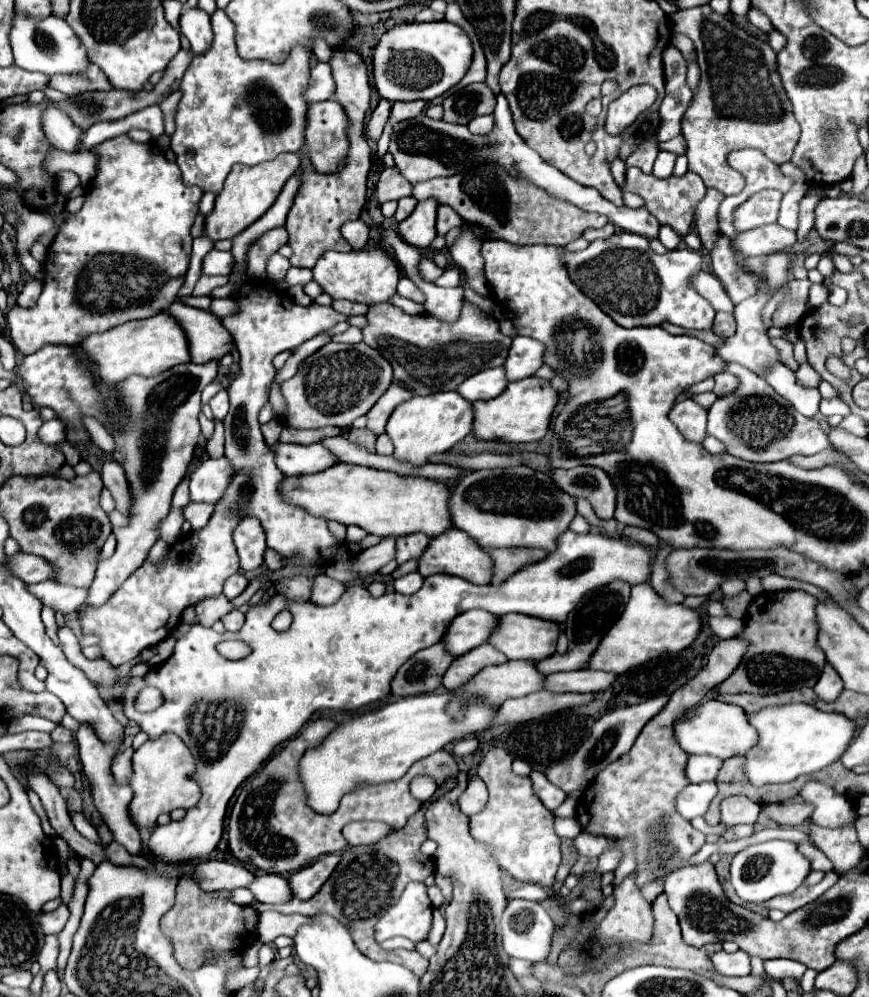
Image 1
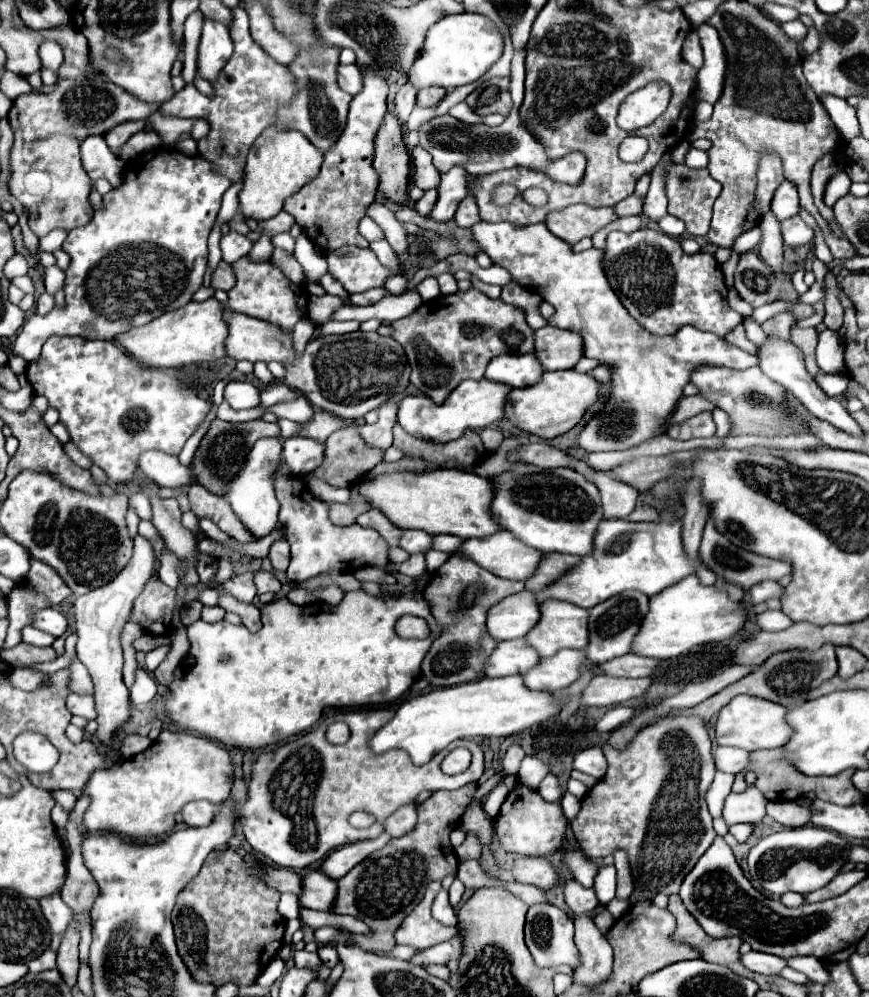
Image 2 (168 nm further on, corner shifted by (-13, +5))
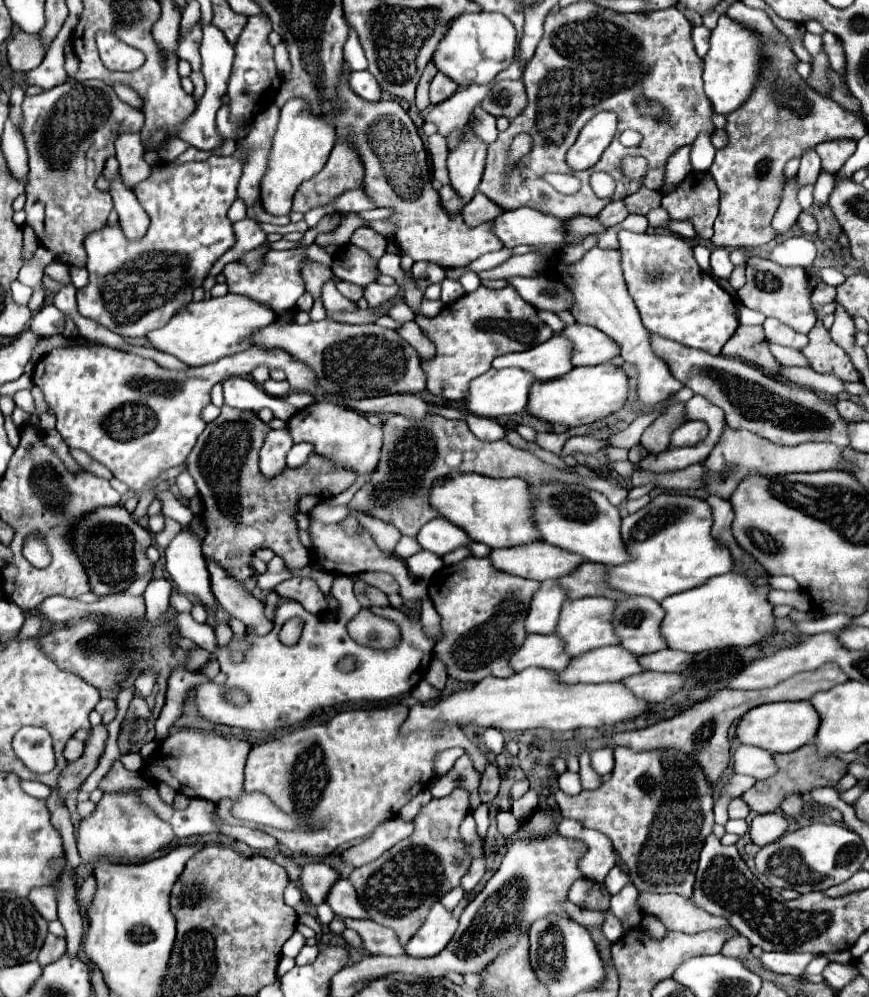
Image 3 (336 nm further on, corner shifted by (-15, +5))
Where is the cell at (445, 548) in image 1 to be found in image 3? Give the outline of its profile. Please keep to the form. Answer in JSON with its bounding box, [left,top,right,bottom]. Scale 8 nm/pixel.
[488,540,584,582]

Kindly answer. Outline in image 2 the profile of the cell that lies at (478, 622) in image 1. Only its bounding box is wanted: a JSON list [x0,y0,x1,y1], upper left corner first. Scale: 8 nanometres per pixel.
[488,590,540,640]

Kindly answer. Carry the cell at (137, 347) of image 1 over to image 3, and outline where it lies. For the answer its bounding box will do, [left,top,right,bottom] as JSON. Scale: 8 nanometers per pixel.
[146,294,276,366]

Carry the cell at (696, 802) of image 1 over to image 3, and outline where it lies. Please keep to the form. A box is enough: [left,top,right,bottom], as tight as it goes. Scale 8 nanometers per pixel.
[714,774,756,824]

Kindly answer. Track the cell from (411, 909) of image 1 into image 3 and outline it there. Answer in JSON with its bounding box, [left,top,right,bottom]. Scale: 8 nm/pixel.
[404,901,458,958]

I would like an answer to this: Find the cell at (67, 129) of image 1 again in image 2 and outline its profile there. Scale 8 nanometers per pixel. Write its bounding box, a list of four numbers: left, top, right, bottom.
[80,136,126,188]

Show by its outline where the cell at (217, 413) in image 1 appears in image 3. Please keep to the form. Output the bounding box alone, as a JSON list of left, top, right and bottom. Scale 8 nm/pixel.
[222,376,296,420]

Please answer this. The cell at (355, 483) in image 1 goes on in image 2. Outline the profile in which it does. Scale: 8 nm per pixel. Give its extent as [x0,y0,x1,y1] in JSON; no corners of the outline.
[360,470,502,540]

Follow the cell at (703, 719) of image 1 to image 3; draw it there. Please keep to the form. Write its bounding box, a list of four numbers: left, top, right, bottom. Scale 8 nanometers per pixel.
[736,700,820,754]

